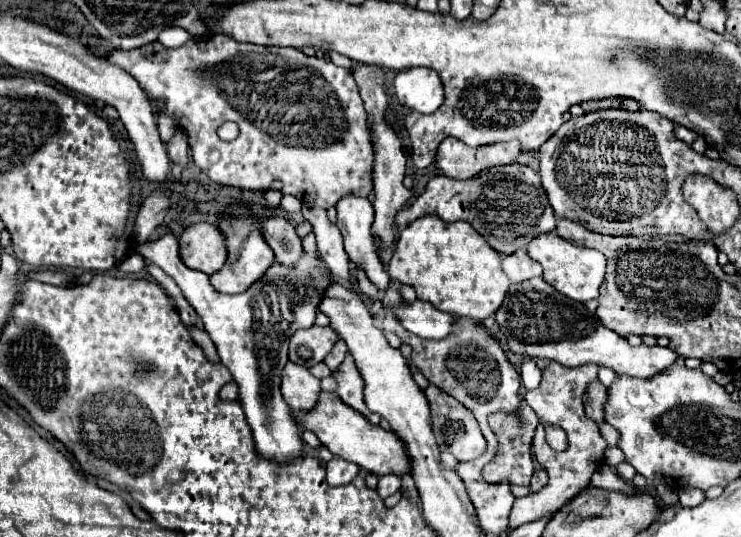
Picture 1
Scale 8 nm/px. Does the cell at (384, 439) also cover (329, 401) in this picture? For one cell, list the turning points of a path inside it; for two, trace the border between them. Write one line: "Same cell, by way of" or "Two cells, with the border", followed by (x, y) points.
Same cell, by way of (347, 434)

